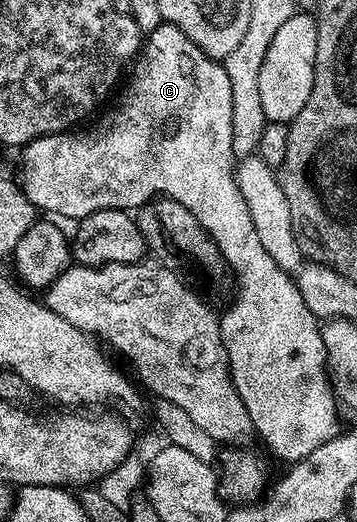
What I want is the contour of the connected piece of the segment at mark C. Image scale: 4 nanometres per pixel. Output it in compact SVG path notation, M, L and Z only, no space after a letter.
M163 23L158 29L151 31L144 38L141 52L136 58L128 77L124 82L124 85L126 84L125 90L123 90L124 85L120 90L120 93L122 93L121 98L117 101L117 106L110 113L103 114L90 129L77 127L72 131L52 133L46 137L40 137L29 142L28 145L20 150L21 177L19 176L19 184L21 189L27 195L29 202L38 211L45 212L46 209L49 212L46 214L56 215L58 218L73 217L72 219L80 219L91 215L95 211L103 211L104 209L137 211L142 206L153 201L158 195L162 198L177 200L184 207L187 207L192 215L195 215L195 219L209 233L210 239L214 241L222 253L222 259L228 265L228 272L231 274L231 277L237 280L237 294L234 295L233 302L229 305L229 310L225 314L223 312L220 314L219 320L221 322L221 338L229 356L229 374L233 376L233 382L239 391L239 399L243 399L243 407L247 407L247 415L251 415L254 434L259 438L259 441L261 437L262 443L275 456L282 457L285 463L303 459L311 451L315 451L315 447L319 447L331 440L332 437L338 436L337 413L339 414L339 402L337 394L333 391L325 364L325 348L321 338L319 319L307 307L296 280L286 270L281 269L279 263L275 263L275 259L271 259L271 255L267 255L263 243L259 243L259 235L255 235L255 223L251 223L251 211L247 211L247 203L243 203L243 195L239 195L239 187L237 186L237 178L235 176L235 158L233 156L231 95L229 94L229 80L227 79L225 66L222 62L214 61L212 57L208 57L199 47L195 47L195 43L191 43L191 39L187 39L187 35L183 35L183 31L179 31L179 27Z

